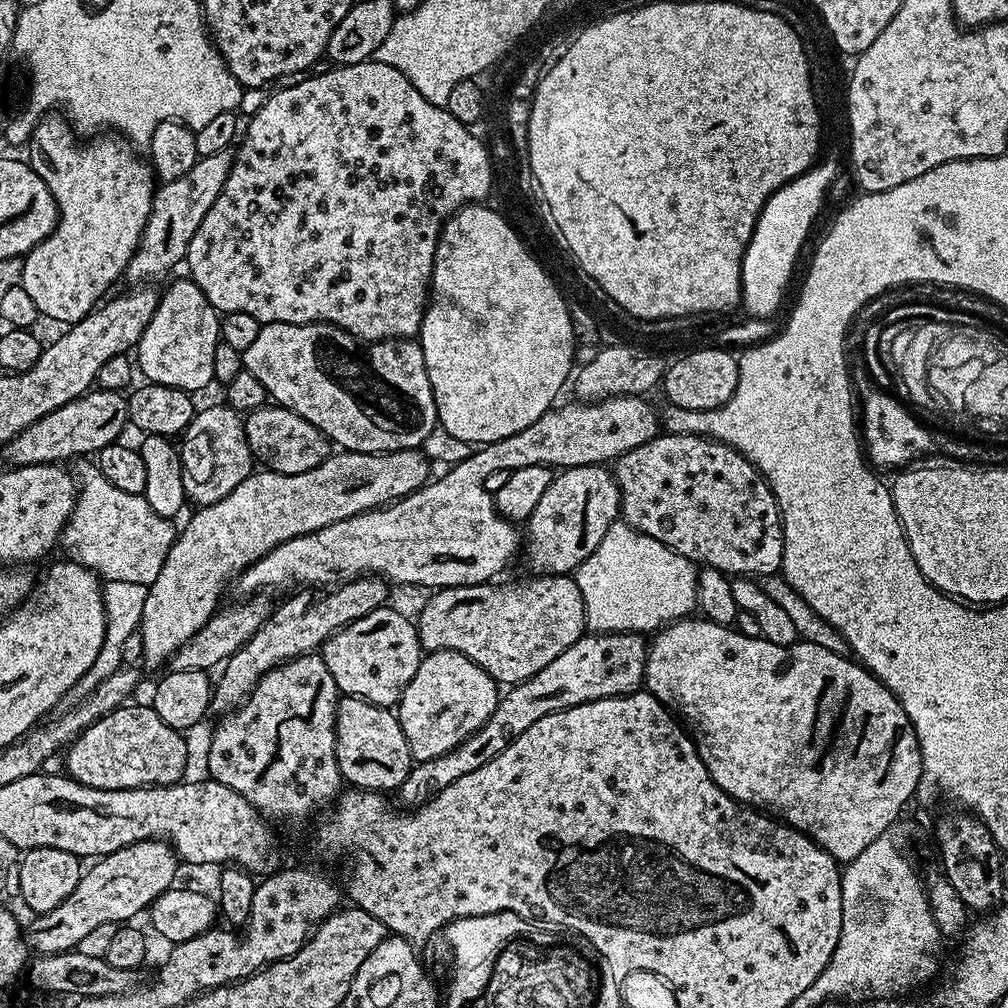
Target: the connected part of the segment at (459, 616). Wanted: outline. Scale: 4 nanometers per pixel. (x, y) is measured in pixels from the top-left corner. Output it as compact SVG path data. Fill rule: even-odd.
M536 574L531 578L533 580L524 580L521 584L496 585L496 582L489 582L433 591L414 620L421 649L425 653L454 650L466 654L466 658L482 666L482 670L486 670L486 674L490 674L500 686L521 684L526 678L538 674L542 666L554 662L562 650L574 646L574 642L585 635L586 621L582 590L578 590L571 575Z

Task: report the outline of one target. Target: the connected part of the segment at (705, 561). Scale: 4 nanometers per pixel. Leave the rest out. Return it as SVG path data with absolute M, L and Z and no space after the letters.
M659 434L636 449L632 449L618 457L614 461L614 475L616 477L616 485L620 488L620 516L623 523L628 524L642 534L646 534L650 538L654 538L658 542L662 542L670 550L682 554L687 560L691 560L693 564L716 568L719 572L729 574L747 574L752 578L774 575L781 571L784 564L786 541L784 538L784 522L778 502L774 498L770 486L765 482L764 475L743 454L738 450L734 450L729 444L724 444L718 439L709 440L707 436Z

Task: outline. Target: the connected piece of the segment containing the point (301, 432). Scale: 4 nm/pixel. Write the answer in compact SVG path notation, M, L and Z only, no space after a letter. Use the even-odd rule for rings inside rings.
M279 406L256 408L247 413L243 421L250 450L267 471L287 476L302 474L306 470L314 470L314 466L321 464L330 455L330 442L324 437L322 430L306 422L306 418L294 414L289 408Z

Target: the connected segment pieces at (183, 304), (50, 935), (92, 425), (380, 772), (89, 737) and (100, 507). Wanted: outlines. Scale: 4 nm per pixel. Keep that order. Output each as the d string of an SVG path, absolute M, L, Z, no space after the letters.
M191 278L183 279L163 289L154 318L150 318L150 326L146 326L140 343L134 349L134 356L138 361L139 375L141 372L145 381L183 388L192 394L200 376L206 382L212 380L221 317L199 286Z
M143 840L134 842L122 850L114 850L114 854L99 857L92 869L81 875L78 886L74 886L74 894L66 898L49 912L42 912L31 917L32 925L27 925L26 939L29 949L40 954L51 954L53 952L71 952L76 949L78 942L95 930L97 926L107 924L123 925L125 922L132 922L136 915L143 913L166 889L173 887L176 880L176 864L178 857L172 845L167 840Z
M105 388L89 390L74 402L66 402L58 410L46 414L38 422L26 426L2 450L2 456L13 468L34 466L35 464L54 464L57 462L75 461L77 458L88 458L98 454L106 446L117 443L129 427L128 396L124 392L111 392Z
M346 695L336 702L336 757L341 777L353 789L381 794L399 789L414 763L395 711Z
M125 703L106 714L68 745L66 772L73 780L98 790L130 790L161 788L185 779L188 744L180 737L183 735L166 726L147 703L132 703Z
M92 462L77 463L77 468L74 468L74 476L78 481L76 505L59 538L62 548L64 544L68 551L67 559L95 572L101 581L142 582L146 585L154 583L158 574L162 574L162 566L166 562L166 554L170 554L170 546L176 541L177 525L171 519L156 514L144 496L118 490L118 486L113 486L95 463L88 463Z

